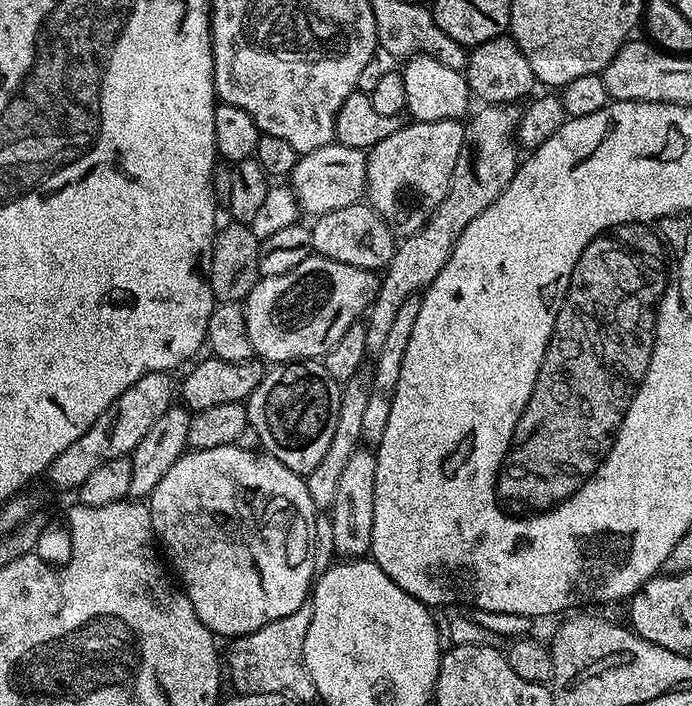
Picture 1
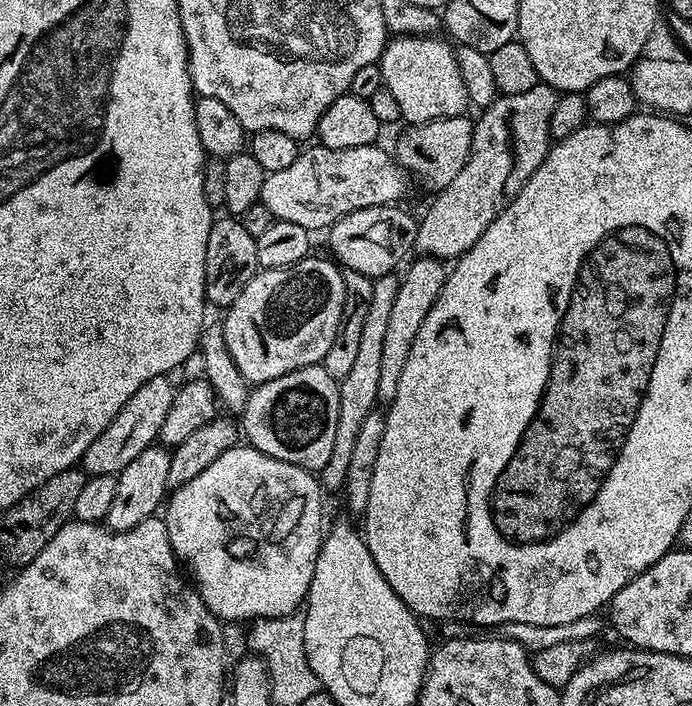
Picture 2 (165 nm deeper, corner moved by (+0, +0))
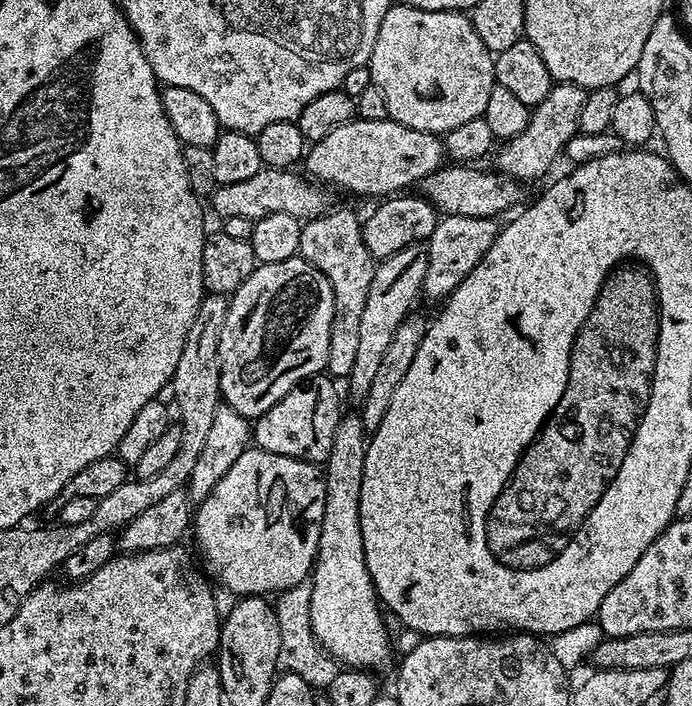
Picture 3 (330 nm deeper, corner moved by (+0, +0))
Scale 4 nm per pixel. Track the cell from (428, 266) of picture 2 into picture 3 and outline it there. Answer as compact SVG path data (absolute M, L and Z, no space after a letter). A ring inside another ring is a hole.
M441 215L436 221L434 230L426 241L428 250L428 265L426 278L422 289L425 297L429 296L437 302L443 301L459 284L464 281L466 274L482 262L486 250L494 246L494 238L500 233L501 225L493 217L466 218L465 216Z

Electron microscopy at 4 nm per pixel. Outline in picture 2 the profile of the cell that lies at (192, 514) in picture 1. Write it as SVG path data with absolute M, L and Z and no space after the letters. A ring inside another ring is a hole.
M237 446L226 450L226 454L222 454L222 458L214 458L214 462L210 462L210 466L206 466L206 470L202 470L202 474L198 474L198 478L190 478L190 482L186 482L182 487L171 493L166 504L166 511L162 516L166 530L170 534L170 546L176 552L177 561L184 563L185 560L188 563L188 568L192 571L193 576L191 579L200 593L202 602L221 621L245 620L245 622L251 622L288 616L307 601L322 539L320 492L322 493L322 485L319 479L304 468L294 466L290 462L282 462L278 458L270 458L251 446Z

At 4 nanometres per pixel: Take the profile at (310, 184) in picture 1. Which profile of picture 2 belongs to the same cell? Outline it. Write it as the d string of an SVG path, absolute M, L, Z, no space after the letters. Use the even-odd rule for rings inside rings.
M371 144L370 146L354 146L350 150L330 150L323 146L316 148L305 147L298 158L294 158L291 166L286 166L286 170L269 172L262 182L262 194L260 203L270 210L270 214L276 220L295 222L297 226L302 226L309 230L321 228L327 230L332 227L338 218L350 214L354 210L362 210L370 206L389 206L400 202L400 199L408 192L409 173L404 171L404 167L396 161L395 155L388 152L381 146Z

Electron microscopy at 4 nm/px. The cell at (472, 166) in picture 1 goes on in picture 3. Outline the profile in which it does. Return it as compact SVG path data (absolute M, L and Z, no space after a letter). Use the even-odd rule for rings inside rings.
M553 83L551 94L531 109L525 129L518 135L505 139L495 149L495 171L521 182L536 180L539 176L546 175L551 170L552 163L567 149L570 138L577 135L578 114L582 114L582 102L586 102L587 97L588 92L582 86Z

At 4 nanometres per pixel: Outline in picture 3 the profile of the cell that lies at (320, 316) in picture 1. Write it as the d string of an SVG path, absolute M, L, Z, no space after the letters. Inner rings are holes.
M299 254L291 256L286 258L286 262L257 263L256 269L250 274L250 278L246 278L246 282L242 282L242 286L238 286L238 290L232 293L228 302L226 322L222 322L222 334L218 342L218 358L220 359L220 395L223 403L229 408L238 410L238 414L255 418L266 414L266 410L270 410L270 406L274 406L274 402L278 402L286 394L290 394L290 390L294 390L294 386L323 373L326 354L330 350L330 322L333 318L334 294L330 290L330 282L326 282L322 273L310 262L306 262L303 256Z

